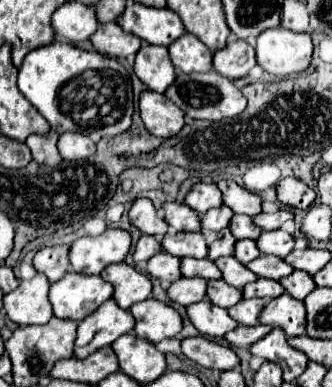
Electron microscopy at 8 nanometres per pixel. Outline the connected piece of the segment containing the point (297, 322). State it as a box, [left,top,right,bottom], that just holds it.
[260,294,304,336]

